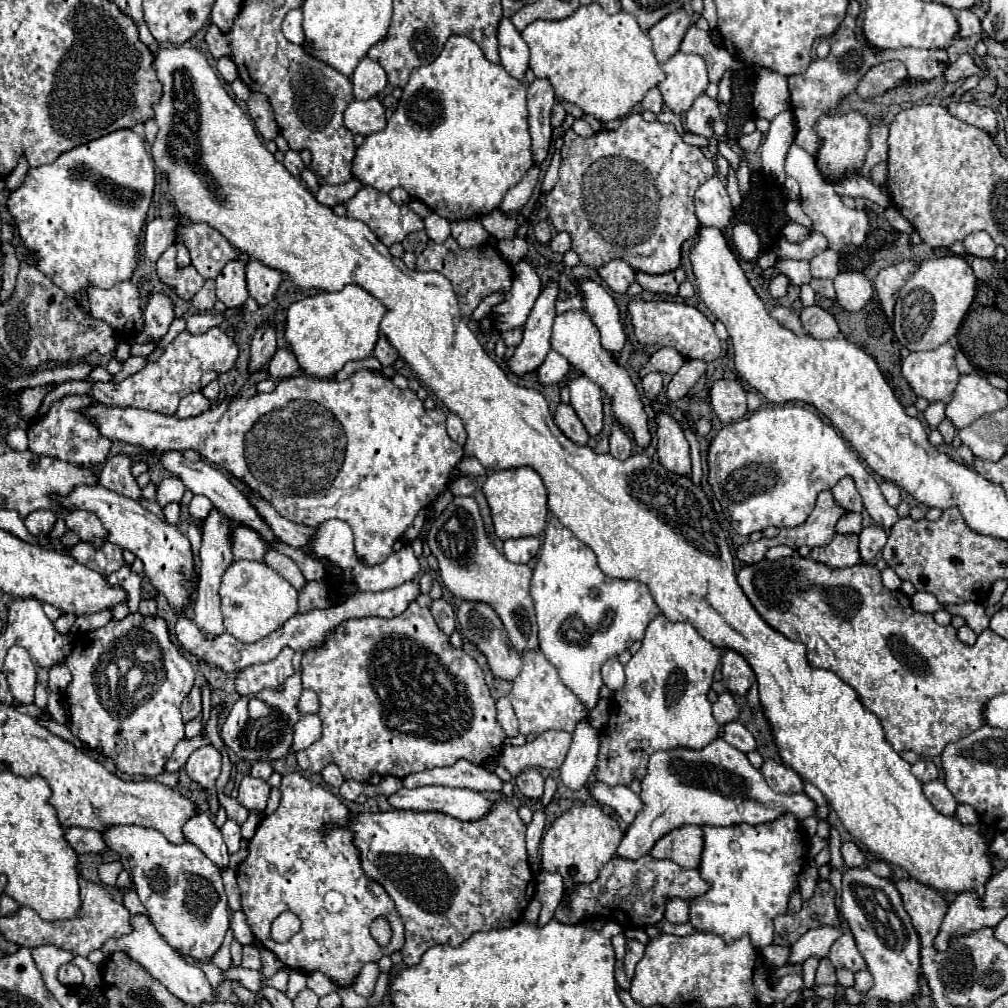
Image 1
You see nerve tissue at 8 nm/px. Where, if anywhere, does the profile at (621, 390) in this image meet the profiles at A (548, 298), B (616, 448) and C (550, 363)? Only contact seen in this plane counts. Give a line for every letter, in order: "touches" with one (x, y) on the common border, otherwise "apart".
A: touches (551, 330)
B: touches (624, 429)
C: touches (562, 355)

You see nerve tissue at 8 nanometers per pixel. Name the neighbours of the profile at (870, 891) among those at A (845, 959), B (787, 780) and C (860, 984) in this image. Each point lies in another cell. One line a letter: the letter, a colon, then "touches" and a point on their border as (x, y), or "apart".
A: touches (857, 947)
B: apart
C: touches (867, 989)

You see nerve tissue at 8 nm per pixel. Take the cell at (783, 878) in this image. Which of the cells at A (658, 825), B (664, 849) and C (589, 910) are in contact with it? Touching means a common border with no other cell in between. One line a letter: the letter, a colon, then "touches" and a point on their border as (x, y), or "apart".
A: touches (753, 824)
B: touches (702, 846)
C: touches (703, 880)

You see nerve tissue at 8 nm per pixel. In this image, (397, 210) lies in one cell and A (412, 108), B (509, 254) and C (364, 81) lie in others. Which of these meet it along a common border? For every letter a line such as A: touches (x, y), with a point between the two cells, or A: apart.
A: touches (376, 189)
B: apart
C: apart

